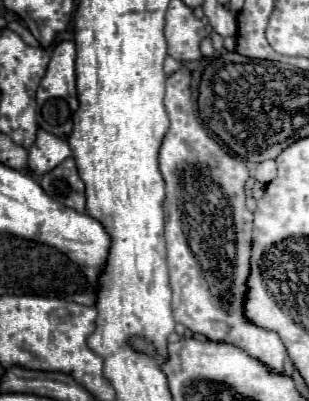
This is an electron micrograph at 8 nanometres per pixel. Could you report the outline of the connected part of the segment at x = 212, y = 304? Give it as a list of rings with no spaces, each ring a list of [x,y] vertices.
[[[186,69],[176,71],[166,81],[164,97],[170,129],[160,147],[160,171],[166,181],[166,247],[168,247],[168,271],[172,287],[172,313],[174,319],[186,325],[192,333],[200,333],[212,341],[226,341],[242,347],[252,357],[260,359],[274,371],[282,371],[286,349],[278,333],[262,329],[244,317],[246,279],[250,277],[250,235],[252,213],[246,209],[244,183],[248,179],[246,161],[224,151],[206,131],[198,119],[196,103],[190,97],[190,73]]]

